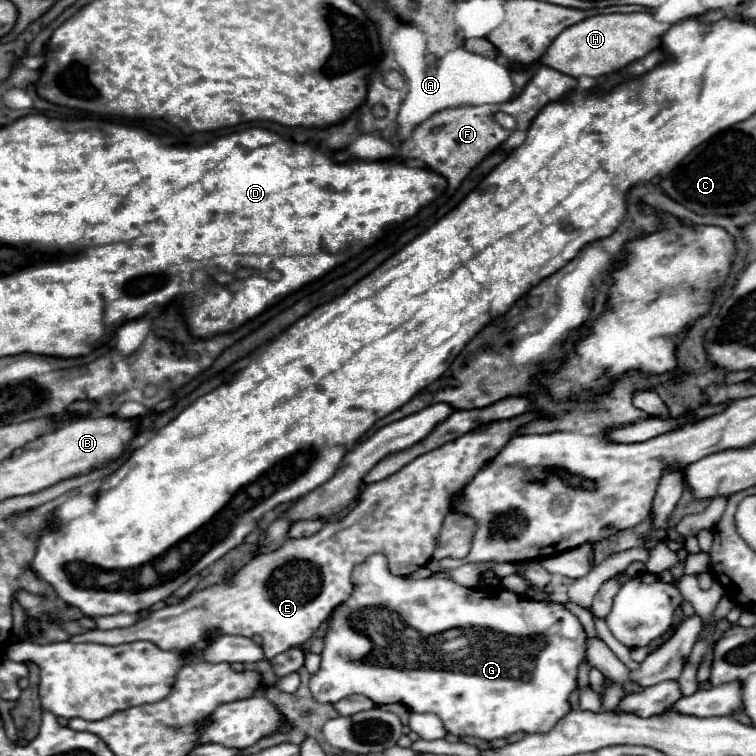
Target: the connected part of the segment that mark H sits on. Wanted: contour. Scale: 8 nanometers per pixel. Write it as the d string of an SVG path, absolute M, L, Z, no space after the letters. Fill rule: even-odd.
M611 13L611 15L593 15L571 27L567 27L547 49L541 59L541 65L557 69L569 77L607 77L629 63L643 59L653 49L661 47L661 39L665 31L669 31L671 23L657 21L653 13Z

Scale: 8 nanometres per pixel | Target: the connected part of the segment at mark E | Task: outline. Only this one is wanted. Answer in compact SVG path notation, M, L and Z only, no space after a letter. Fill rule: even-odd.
M527 411L513 419L493 421L425 455L419 455L413 463L407 463L401 471L397 471L397 475L389 475L389 479L383 479L381 483L365 485L359 503L341 521L327 521L313 537L285 539L275 551L255 555L235 573L229 585L221 583L195 591L177 605L153 611L147 619L137 621L127 629L93 629L71 637L71 641L91 641L103 645L151 641L167 651L185 651L197 647L203 641L205 631L219 629L229 635L259 635L263 639L267 659L273 659L291 647L299 647L313 637L335 607L349 599L353 593L353 567L363 563L369 555L385 555L393 575L409 575L427 565L437 545L441 523L451 511L449 495L453 495L453 491L461 491L461 487L477 475L477 467L481 467L485 459L493 459L493 455L497 455L497 451L501 451L513 435L517 435L521 425L531 423L537 417L541 417L539 411Z

